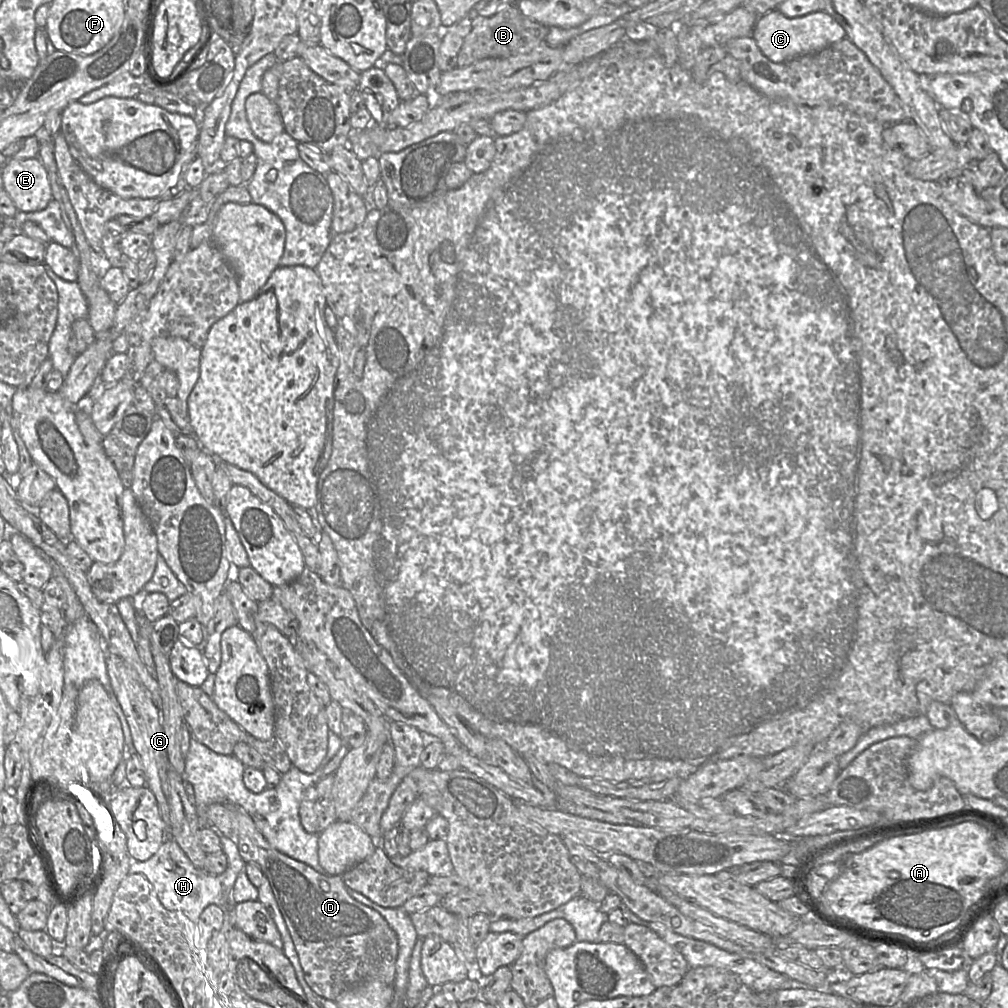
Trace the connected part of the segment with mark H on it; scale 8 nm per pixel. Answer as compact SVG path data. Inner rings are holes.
M220 836L220 851L226 856L227 868L218 875L208 875L194 867L181 847L173 840L165 840L147 860L133 862L129 873L143 874L153 886L159 901L168 910L180 910L192 921L197 922L202 911L209 905L231 906L232 890L247 863L241 858L235 838Z

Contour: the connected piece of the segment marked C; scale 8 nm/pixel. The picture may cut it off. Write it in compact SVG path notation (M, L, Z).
M771 10L759 17L752 37L762 53L772 62L784 63L818 52L846 38L844 28L824 10L799 17L787 17L780 10Z

